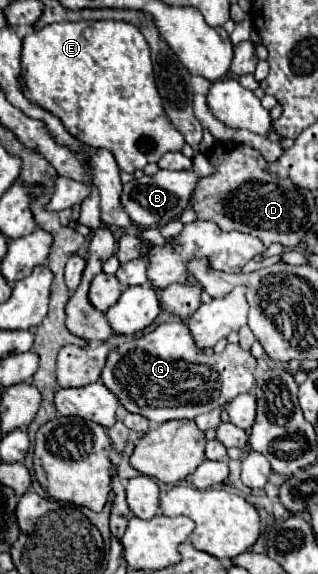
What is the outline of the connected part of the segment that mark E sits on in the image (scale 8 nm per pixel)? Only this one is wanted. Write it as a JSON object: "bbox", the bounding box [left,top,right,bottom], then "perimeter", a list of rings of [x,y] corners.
{"bbox":[23,21,185,173],"perimeter":[[[77,21],[53,23],[23,39],[23,93],[43,109],[55,113],[67,131],[91,147],[109,149],[123,171],[133,173],[147,163],[157,163],[167,151],[181,151],[185,145],[183,135],[171,125],[163,111],[161,95],[155,87],[151,51],[139,29],[125,21]]]}

